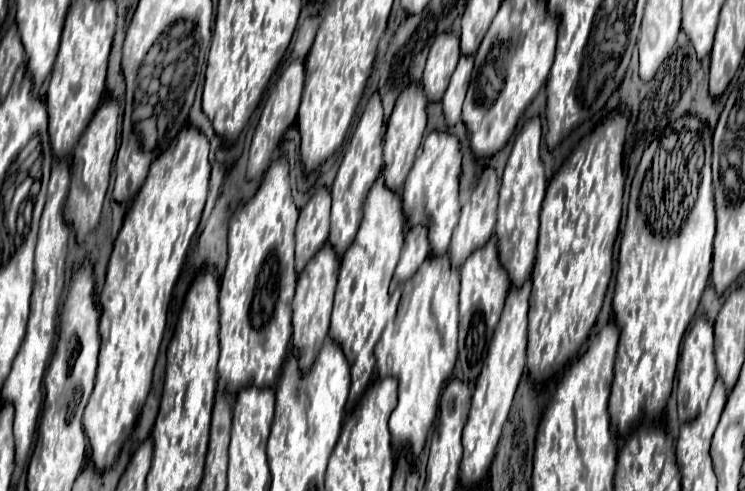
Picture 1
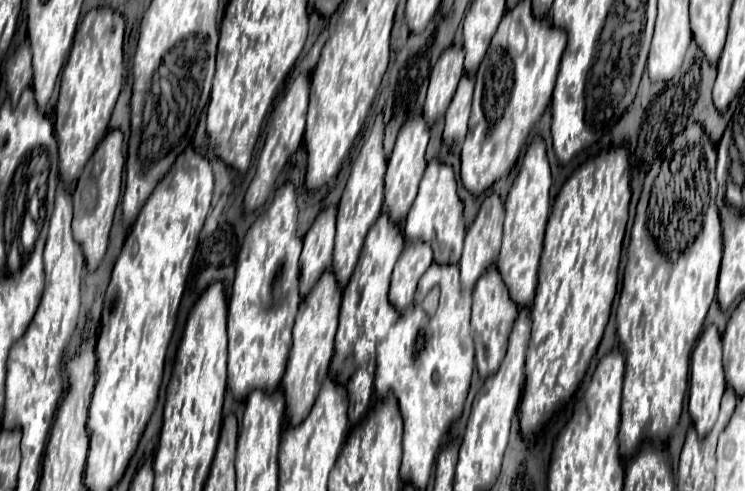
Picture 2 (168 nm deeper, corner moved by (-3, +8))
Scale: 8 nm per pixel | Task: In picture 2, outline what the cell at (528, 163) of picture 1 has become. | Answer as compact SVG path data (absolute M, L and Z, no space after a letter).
M534 138L534 142L528 146L528 152L522 160L520 174L514 180L506 200L504 240L502 240L502 250L498 258L498 270L518 308L528 308L534 300L542 240L544 240L544 230L550 216L550 186L552 186L552 176L550 176L550 166L546 158L546 146L540 138Z

